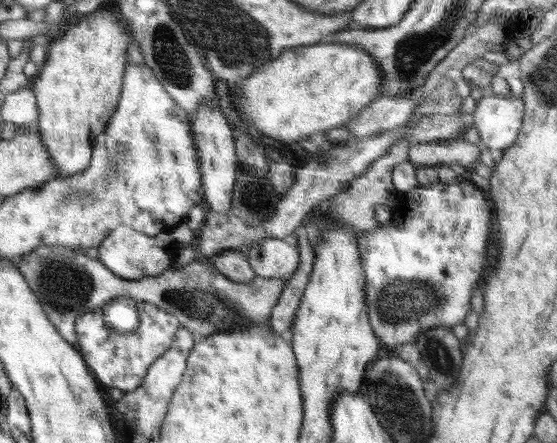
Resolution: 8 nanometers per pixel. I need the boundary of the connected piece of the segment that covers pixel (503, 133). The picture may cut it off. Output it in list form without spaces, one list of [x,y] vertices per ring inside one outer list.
[[[485,94],[475,103],[472,126],[488,149],[506,149],[518,137],[524,103],[513,95]]]

